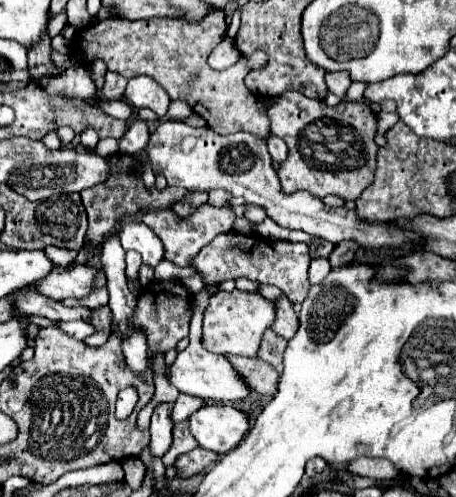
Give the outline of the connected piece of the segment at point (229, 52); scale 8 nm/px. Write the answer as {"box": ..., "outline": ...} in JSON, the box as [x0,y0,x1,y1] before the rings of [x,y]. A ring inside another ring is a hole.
{"box":[208,38,240,70],"outline":[[[224,38],[210,54],[208,58],[208,64],[214,68],[214,70],[224,70],[232,64],[236,64],[240,58],[240,52],[234,48],[234,40],[232,38]]]}

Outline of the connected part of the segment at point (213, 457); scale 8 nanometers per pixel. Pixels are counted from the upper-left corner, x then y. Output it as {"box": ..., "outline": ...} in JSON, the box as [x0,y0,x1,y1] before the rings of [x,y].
{"box":[176,448,218,478],"outline":[[[194,448],[194,452],[182,454],[176,460],[176,468],[178,468],[178,478],[190,478],[198,472],[202,472],[204,468],[208,468],[210,464],[214,464],[218,460],[218,454],[204,450],[204,448]]]}

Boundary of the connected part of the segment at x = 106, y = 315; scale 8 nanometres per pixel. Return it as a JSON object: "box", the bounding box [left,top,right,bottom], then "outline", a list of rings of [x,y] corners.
{"box":[90,306,112,330],"outline":[[[108,306],[94,308],[92,316],[90,316],[90,324],[96,330],[110,330],[110,324],[112,324],[112,312],[110,312],[110,308]]]}

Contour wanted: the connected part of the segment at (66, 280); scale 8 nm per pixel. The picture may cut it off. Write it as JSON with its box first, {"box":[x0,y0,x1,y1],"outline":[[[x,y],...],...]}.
{"box":[32,264,96,300],"outline":[[[54,264],[52,270],[32,286],[38,294],[48,296],[52,300],[66,300],[66,298],[84,298],[92,290],[92,282],[96,276],[96,268],[72,264],[72,266],[58,266]]]}

